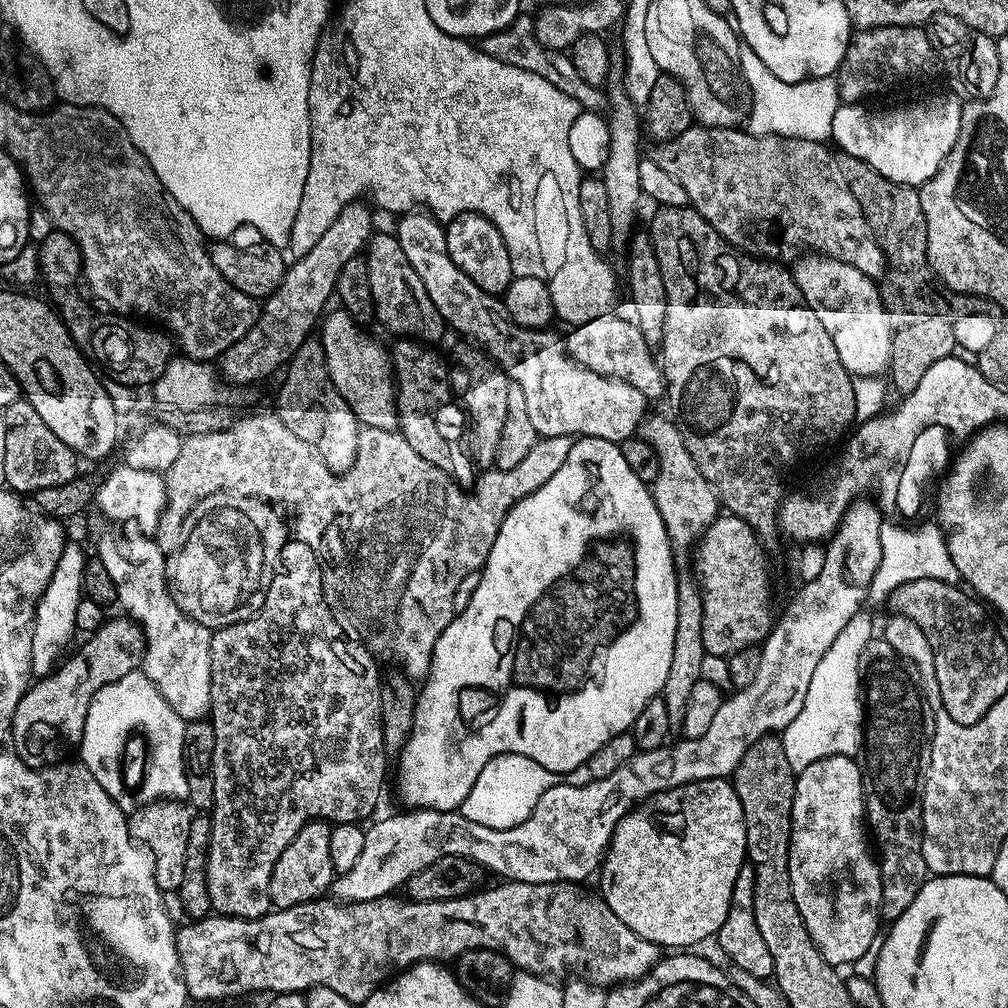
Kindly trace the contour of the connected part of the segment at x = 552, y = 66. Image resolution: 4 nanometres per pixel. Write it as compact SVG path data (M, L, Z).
M521 14L517 16L516 21L508 28L483 37L479 41L478 47L480 51L490 54L490 58L498 58L498 62L506 62L510 66L518 66L522 70L530 70L530 74L538 74L542 78L546 78L546 82L558 86L558 90L562 90L562 94L577 100L581 109L600 108L603 104L605 107L605 93L601 89L592 88L586 82L582 82L578 70L574 70L571 55L554 48L547 48L542 46L542 42L538 42L536 21L531 15Z

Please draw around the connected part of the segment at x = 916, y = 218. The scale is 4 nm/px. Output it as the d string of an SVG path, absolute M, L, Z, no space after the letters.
M841 155L838 171L840 177L848 183L850 194L858 198L858 206L862 206L862 214L884 252L886 271L879 290L893 325L918 322L918 318L927 316L955 318L966 314L986 314L997 321L1001 319L1001 310L994 301L983 296L953 292L938 283L935 272L928 265L926 218L922 214L920 193L915 187L890 182L890 178L882 178L878 170L866 166L866 162L853 156Z

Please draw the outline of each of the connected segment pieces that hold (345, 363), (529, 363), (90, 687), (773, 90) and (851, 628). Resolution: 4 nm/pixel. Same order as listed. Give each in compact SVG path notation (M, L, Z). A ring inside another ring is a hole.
M329 311L323 317L320 336L318 332L318 343L324 350L324 359L328 365L328 377L363 427L393 430L397 427L396 389L389 353L378 341L359 336L361 325L347 312L335 311Z
M413 210L397 220L400 221L394 227L394 235L398 246L402 246L402 254L406 254L418 278L422 278L430 302L434 302L451 331L453 328L464 335L461 337L479 345L499 364L511 383L522 386L537 437L593 436L621 442L634 436L646 416L643 394L634 390L634 386L626 386L626 382L594 374L594 370L586 370L574 362L565 341L561 337L559 340L552 330L515 324L501 311L502 304L497 297L474 286L474 282L454 266L454 258L450 258L450 250L446 250L445 225L435 216L424 210Z
M127 618L105 619L85 640L88 641L64 665L61 663L51 674L41 675L29 686L18 702L18 710L14 710L10 744L22 762L32 768L61 763L67 757L64 755L79 745L94 694L102 686L137 671L144 663L144 631Z
M747 46L741 47L738 67L750 93L746 128L752 135L785 136L795 140L819 140L821 142L827 141L831 137L834 110L839 108L842 103L840 85L835 75L823 76L818 80L803 80L798 84L787 84L778 78L774 78L774 74L770 74L770 70L766 70L762 58L758 58L758 54L754 54L754 50L750 50Z
M861 610L842 626L834 644L822 654L822 662L810 678L810 690L806 690L806 702L802 702L802 714L790 722L782 733L786 762L799 774L806 766L831 756L855 757L862 748L864 726L864 701L862 699L862 673L860 659L866 642L874 639L872 620L867 611Z

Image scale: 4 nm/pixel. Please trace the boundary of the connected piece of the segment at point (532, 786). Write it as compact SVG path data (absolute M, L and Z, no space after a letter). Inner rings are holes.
M502 754L486 766L482 766L482 774L478 774L478 782L466 794L459 812L470 822L482 822L482 826L491 828L509 828L518 826L518 822L526 822L538 806L538 798L546 794L546 790L554 783L553 773L546 771L538 762L526 758L522 754Z

